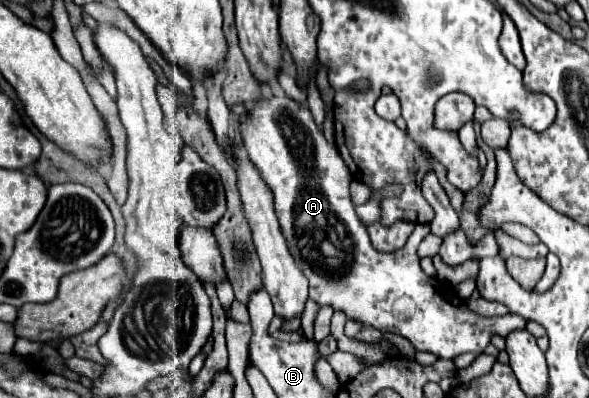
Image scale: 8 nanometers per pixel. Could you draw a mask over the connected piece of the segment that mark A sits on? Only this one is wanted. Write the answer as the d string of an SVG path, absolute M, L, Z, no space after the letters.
M280 93L280 95L274 95L274 97L270 97L270 99L258 101L254 107L250 107L250 111L248 111L248 115L246 115L244 123L242 123L242 135L244 135L244 149L246 149L246 153L248 153L250 161L252 161L252 165L260 171L260 177L264 179L264 183L266 183L266 185L270 187L270 191L272 191L276 217L278 217L280 229L282 229L282 233L284 233L284 237L286 237L286 241L288 241L288 249L290 249L290 253L292 253L296 265L302 269L302 273L304 273L304 275L308 277L308 281L310 281L310 299L316 301L320 307L330 305L334 311L342 311L342 313L346 315L346 319L356 321L356 323L362 323L362 325L370 325L370 327L378 329L380 333L402 335L404 339L408 339L408 341L414 345L416 351L428 351L428 353L434 353L436 357L442 357L442 359L454 359L454 357L458 357L458 355L462 355L462 353L476 353L476 355L480 355L480 353L484 353L486 345L490 343L490 339L492 339L494 335L508 337L512 331L518 331L518 329L524 329L524 327L526 327L526 319L520 317L520 315L514 315L514 313L508 313L508 315L502 315L502 317L478 317L476 313L470 313L470 309L466 309L466 301L460 299L460 297L456 297L456 295L452 295L452 287L450 287L450 285L442 283L442 281L436 279L436 277L428 277L428 275L422 271L422 267L420 267L420 257L418 257L418 245L420 245L420 241L430 233L430 225L416 225L416 229L414 229L414 233L410 235L410 239L406 241L406 245L400 247L400 249L396 249L396 251L392 251L392 253L380 253L380 251L376 251L376 249L372 247L372 241L370 241L370 237L368 237L368 231L366 231L364 223L358 219L358 215L356 215L356 211L354 211L354 205L352 205L352 201L350 201L348 185L350 185L350 181L352 181L352 175L350 175L350 171L346 169L346 163L342 161L342 157L340 157L336 145L334 145L334 143L328 143L326 137L316 129L316 123L314 123L314 119L312 119L312 115L310 115L308 105L300 105L300 103L292 101L290 97L286 97L286 95L282 95L282 93Z

